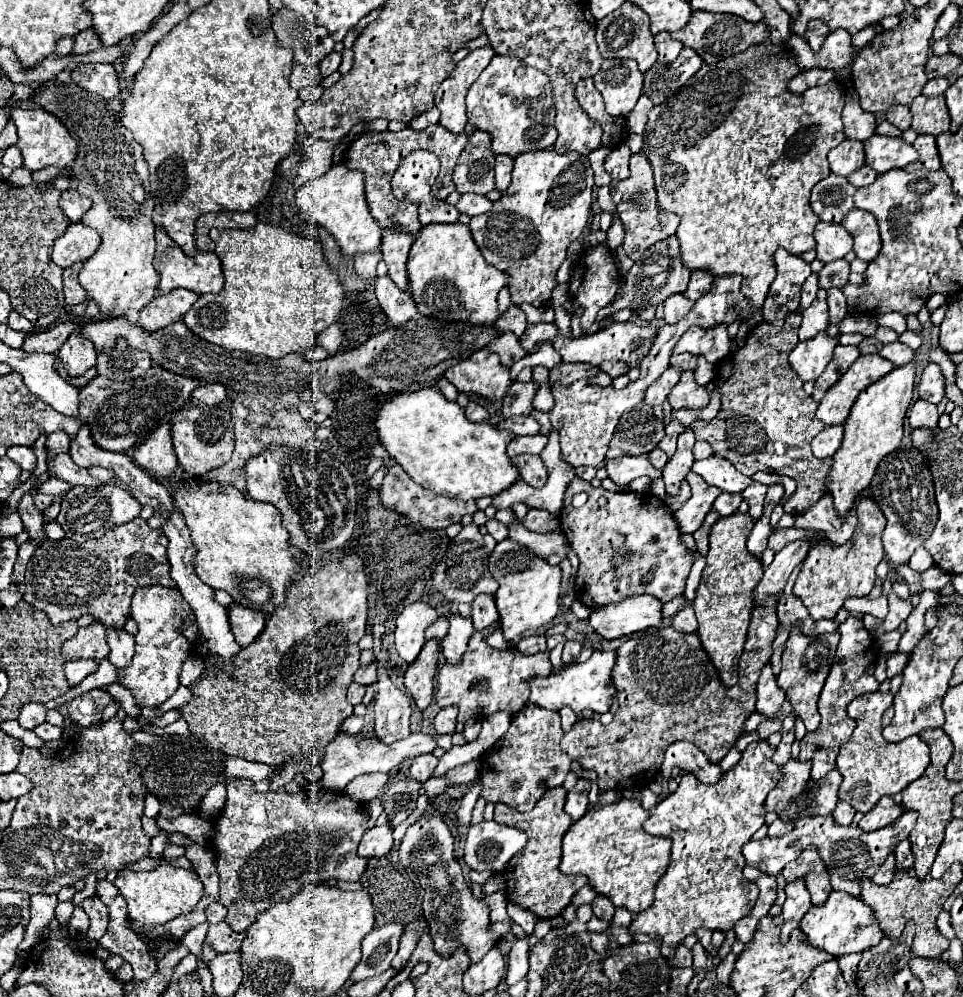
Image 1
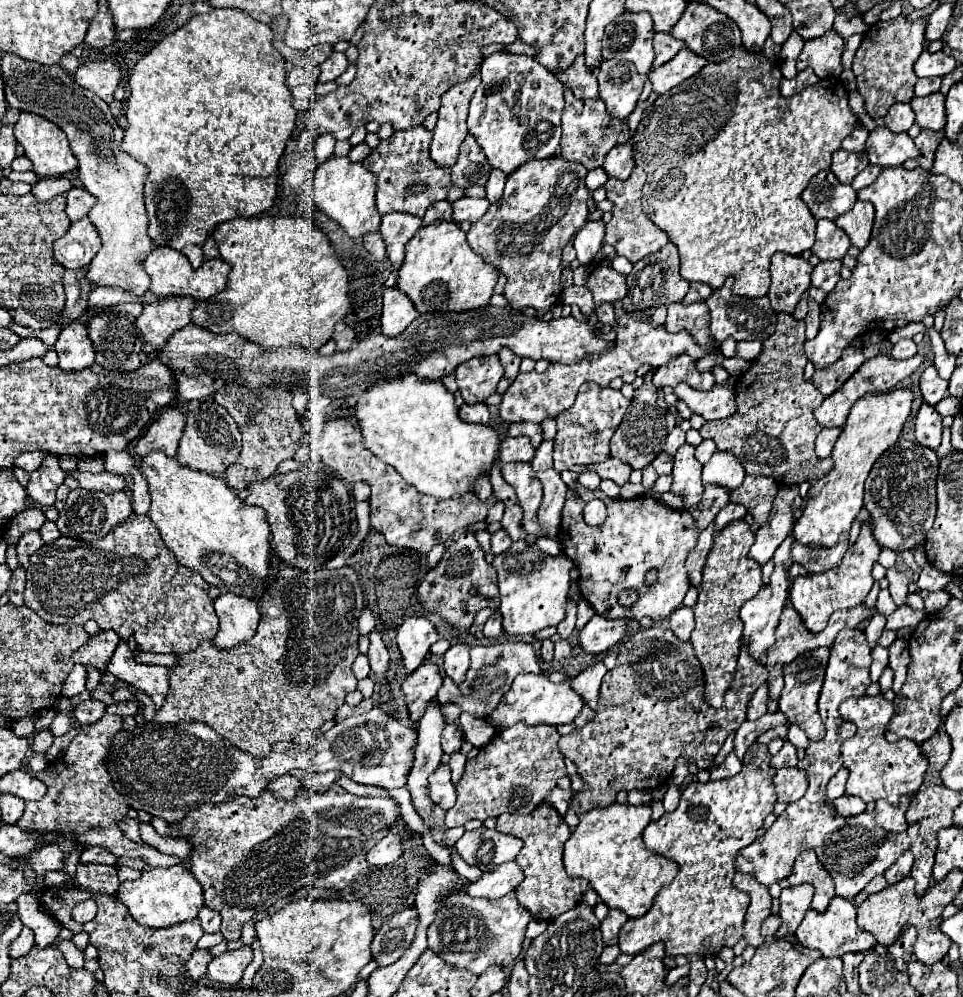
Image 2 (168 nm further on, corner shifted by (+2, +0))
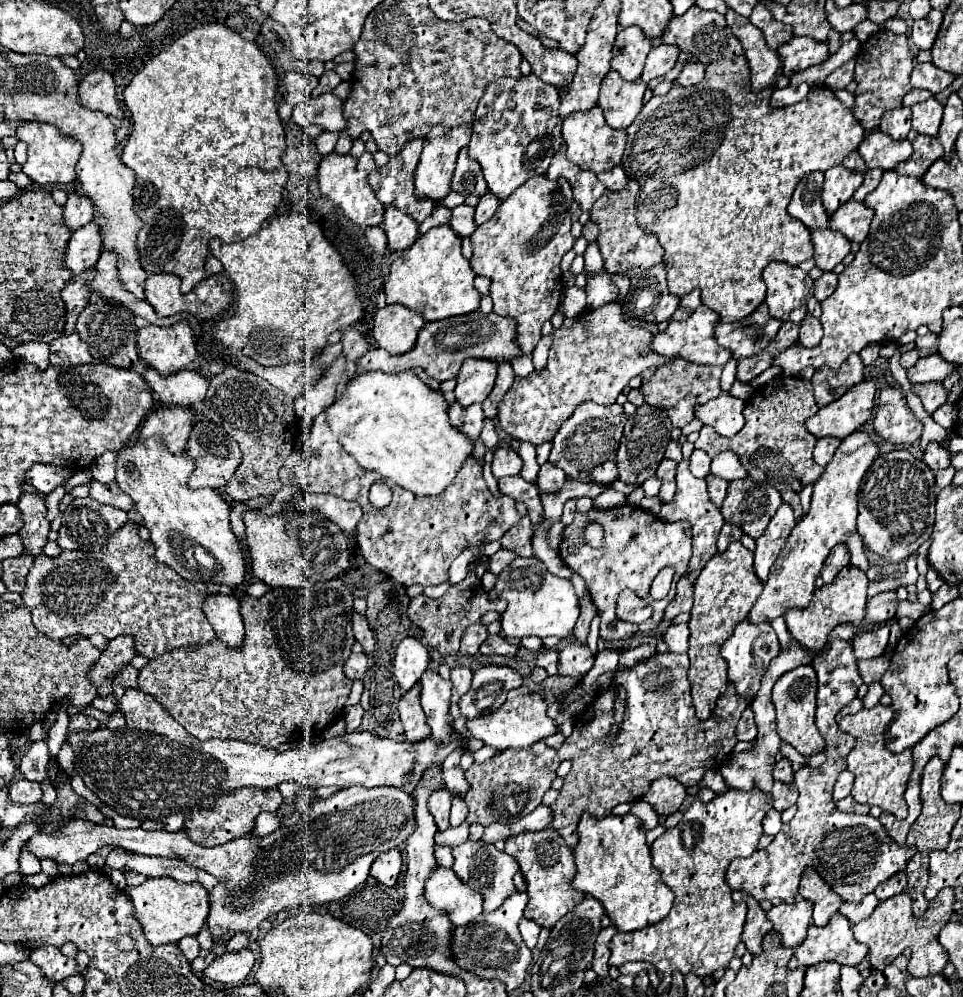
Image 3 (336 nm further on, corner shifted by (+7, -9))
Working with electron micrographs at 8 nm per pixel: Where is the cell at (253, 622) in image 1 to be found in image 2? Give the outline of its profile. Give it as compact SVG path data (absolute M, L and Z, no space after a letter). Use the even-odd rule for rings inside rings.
M224 592L214 600L214 610L220 618L220 630L214 636L214 644L222 648L234 648L256 634L258 628L258 606L254 600Z

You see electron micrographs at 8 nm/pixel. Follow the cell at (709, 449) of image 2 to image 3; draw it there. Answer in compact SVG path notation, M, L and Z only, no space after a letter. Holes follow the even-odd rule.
M695 449L693 455L691 455L691 473L695 477L707 477L709 475L709 467L711 467L711 457L701 451L701 449Z

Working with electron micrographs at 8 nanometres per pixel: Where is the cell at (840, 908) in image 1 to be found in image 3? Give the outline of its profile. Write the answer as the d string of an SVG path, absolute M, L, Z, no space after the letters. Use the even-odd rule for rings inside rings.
M835 913L825 927L811 925L805 941L795 947L789 969L811 967L821 961L835 961L839 965L859 965L867 955L867 947L853 939L851 923L845 915Z

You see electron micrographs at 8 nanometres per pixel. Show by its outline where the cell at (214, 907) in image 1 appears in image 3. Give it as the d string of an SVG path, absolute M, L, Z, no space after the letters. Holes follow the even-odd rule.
M195 935L183 937L183 939L179 941L179 947L181 947L183 955L185 955L189 961L193 961L193 959L197 957L197 953L199 953L199 943L197 943L197 937L195 937Z

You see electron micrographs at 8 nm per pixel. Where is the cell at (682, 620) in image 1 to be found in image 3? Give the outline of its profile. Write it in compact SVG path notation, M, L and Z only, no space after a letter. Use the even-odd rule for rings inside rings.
M671 623L663 635L669 651L673 653L685 653L687 651L687 637L689 637L689 629L687 629L687 623Z

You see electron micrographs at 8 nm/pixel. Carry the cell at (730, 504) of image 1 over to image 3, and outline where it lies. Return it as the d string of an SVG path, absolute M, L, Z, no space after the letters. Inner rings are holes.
M725 523L723 529L721 529L721 533L719 533L719 539L717 539L719 551L725 551L727 545L729 545L731 541L741 539L741 535L743 535L743 529L741 529L741 527L735 527L735 523Z

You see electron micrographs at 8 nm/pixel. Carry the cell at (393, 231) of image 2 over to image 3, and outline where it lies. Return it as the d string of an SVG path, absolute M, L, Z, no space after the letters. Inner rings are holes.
M389 207L383 217L383 231L387 235L387 243L391 251L405 251L417 239L417 223L403 211Z

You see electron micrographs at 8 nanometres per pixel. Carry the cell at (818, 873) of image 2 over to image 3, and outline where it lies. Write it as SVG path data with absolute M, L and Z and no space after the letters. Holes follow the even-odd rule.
M811 867L807 871L803 871L803 875L801 875L799 895L803 899L809 899L815 903L813 923L819 927L823 927L831 919L831 915L839 911L839 907L843 903L839 899L839 895L835 895L831 891L831 887L827 887L827 883L823 883L823 879Z

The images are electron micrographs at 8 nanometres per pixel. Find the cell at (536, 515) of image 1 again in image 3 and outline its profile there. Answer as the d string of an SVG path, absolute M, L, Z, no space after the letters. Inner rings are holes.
M547 461L539 469L537 487L539 487L539 491L559 491L559 487L563 487L565 479L567 479L567 475L559 467L555 467Z

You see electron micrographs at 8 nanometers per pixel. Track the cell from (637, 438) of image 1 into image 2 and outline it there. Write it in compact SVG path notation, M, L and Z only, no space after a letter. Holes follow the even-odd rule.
M652 372L644 374L644 384L638 390L640 398L636 398L632 402L632 406L628 408L620 428L614 432L610 448L612 448L612 456L620 458L624 464L632 466L632 468L644 468L652 462L652 458L656 458L662 450L664 450L664 442L666 436L670 434L670 430L674 428L674 416L668 410L662 410L658 406L658 388L652 384Z

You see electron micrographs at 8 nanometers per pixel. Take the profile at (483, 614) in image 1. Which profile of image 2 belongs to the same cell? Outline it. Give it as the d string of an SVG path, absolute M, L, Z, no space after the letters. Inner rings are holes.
M494 612L494 616L484 624L484 636L486 638L500 638L504 634L502 630L502 618L498 612Z

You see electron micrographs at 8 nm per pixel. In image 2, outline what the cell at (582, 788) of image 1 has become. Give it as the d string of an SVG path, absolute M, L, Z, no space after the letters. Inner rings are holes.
M554 788L552 794L548 794L548 798L542 800L542 804L550 804L560 816L566 814L568 806L570 806L570 800L572 800L572 790L560 790L560 788Z

